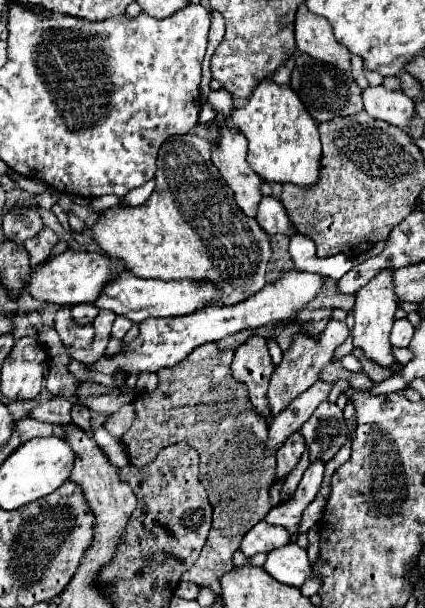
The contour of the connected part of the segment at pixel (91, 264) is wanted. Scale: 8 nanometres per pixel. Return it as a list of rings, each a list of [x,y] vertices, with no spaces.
[[[66,249],[64,253],[54,255],[52,259],[46,259],[42,265],[36,265],[36,269],[26,279],[24,287],[34,299],[42,303],[54,303],[54,305],[94,303],[102,287],[120,271],[124,271],[124,265],[108,259],[106,255]]]

